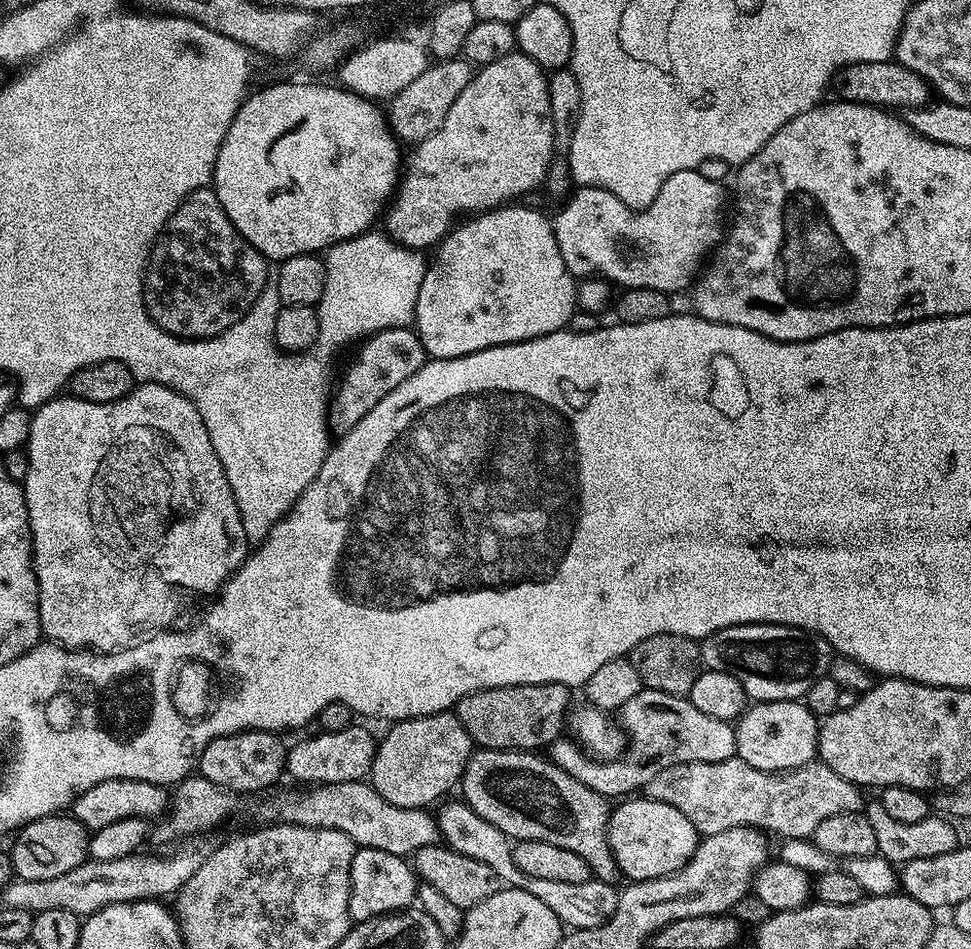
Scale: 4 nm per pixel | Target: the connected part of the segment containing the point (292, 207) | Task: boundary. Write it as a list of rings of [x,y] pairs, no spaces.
[[[272,84],[261,92],[253,91],[238,110],[234,122],[230,122],[230,130],[226,130],[226,138],[216,155],[211,187],[216,190],[218,202],[222,202],[222,210],[226,210],[230,222],[234,222],[236,232],[242,234],[242,238],[246,238],[246,242],[250,242],[250,246],[257,248],[269,261],[279,262],[295,256],[320,254],[335,244],[341,244],[343,240],[361,236],[375,225],[372,223],[376,219],[376,223],[381,219],[386,205],[395,193],[396,185],[400,183],[402,145],[389,128],[385,113],[381,109],[379,112],[376,109],[379,107],[366,97],[349,92],[343,86],[335,87],[331,88],[328,84]]]

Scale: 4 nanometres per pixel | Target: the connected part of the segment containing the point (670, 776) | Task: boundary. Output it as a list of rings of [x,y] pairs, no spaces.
[[[733,758],[726,762],[686,762],[678,766],[666,766],[666,770],[662,770],[662,774],[654,774],[654,778],[650,778],[646,789],[647,799],[666,802],[666,806],[674,806],[674,810],[682,810],[683,816],[690,821],[690,826],[694,826],[701,837],[706,837],[710,834],[722,834],[722,830],[745,827],[759,828],[765,834],[777,832],[777,837],[785,840],[807,840],[812,837],[814,830],[818,830],[818,825],[821,822],[826,822],[826,818],[834,818],[834,814],[842,814],[843,812],[861,811],[866,804],[863,794],[865,795],[857,785],[846,782],[846,778],[842,778],[842,774],[834,774],[834,770],[830,770],[819,762],[813,762],[801,768],[791,768],[788,772],[767,772],[766,770],[754,770],[754,766],[750,766],[750,762],[742,762],[738,758]]]

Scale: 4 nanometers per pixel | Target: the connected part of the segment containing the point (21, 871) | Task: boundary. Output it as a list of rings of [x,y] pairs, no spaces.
[[[71,814],[43,816],[32,820],[15,833],[10,855],[13,873],[21,880],[41,880],[59,878],[66,870],[89,859],[88,838],[90,832]]]

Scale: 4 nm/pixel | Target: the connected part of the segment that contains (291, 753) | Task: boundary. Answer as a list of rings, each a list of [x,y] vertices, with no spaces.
[[[354,722],[346,730],[320,732],[316,736],[304,736],[296,745],[288,748],[287,775],[301,780],[304,786],[337,784],[364,780],[371,773],[377,737],[371,736],[359,723]]]

